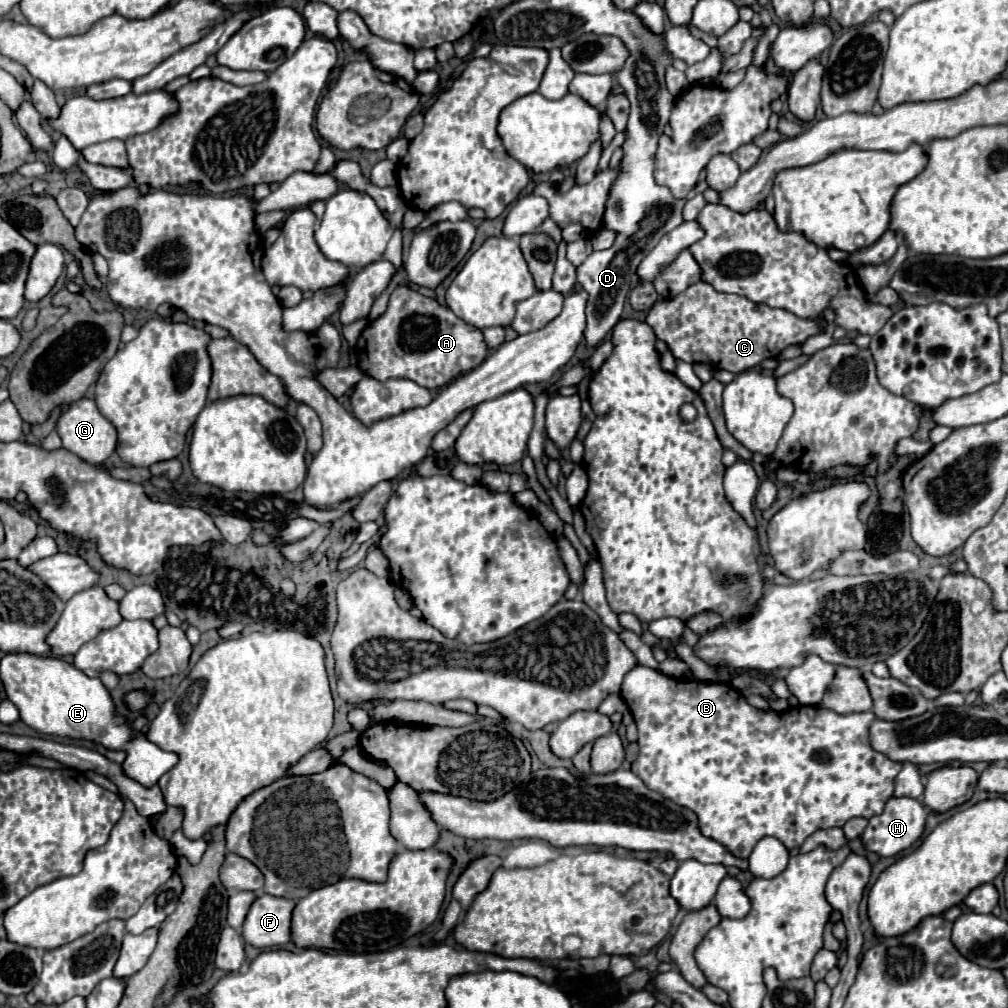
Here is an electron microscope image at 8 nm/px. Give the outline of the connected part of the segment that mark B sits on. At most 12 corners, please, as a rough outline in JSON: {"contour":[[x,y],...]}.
{"contour":[[634,666],[632,770],[748,858],[884,810],[872,712]]}

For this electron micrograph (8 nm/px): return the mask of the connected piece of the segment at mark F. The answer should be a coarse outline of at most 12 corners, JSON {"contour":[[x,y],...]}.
{"contour":[[260,894],[242,926],[256,948],[290,942],[294,900]]}

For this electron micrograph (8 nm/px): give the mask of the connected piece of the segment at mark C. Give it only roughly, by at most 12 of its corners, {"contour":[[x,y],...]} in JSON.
{"contour":[[692,284],[646,322],[678,360],[732,374],[824,332]]}

